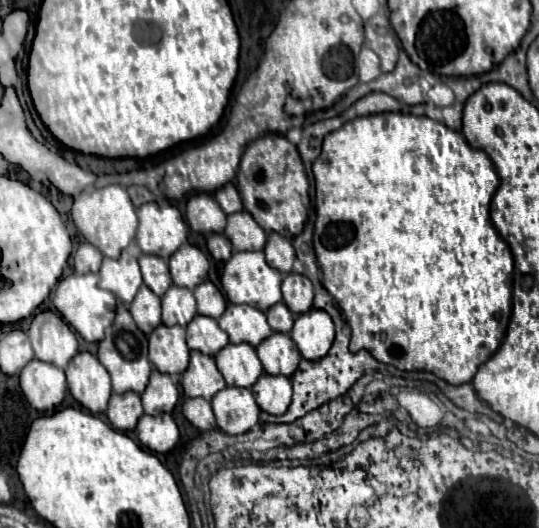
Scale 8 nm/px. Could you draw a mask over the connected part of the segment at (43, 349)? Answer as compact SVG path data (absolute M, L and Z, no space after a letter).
M46 310L32 318L28 330L34 356L44 362L52 362L58 368L66 368L70 358L78 354L78 340L74 330L60 318L60 314Z

